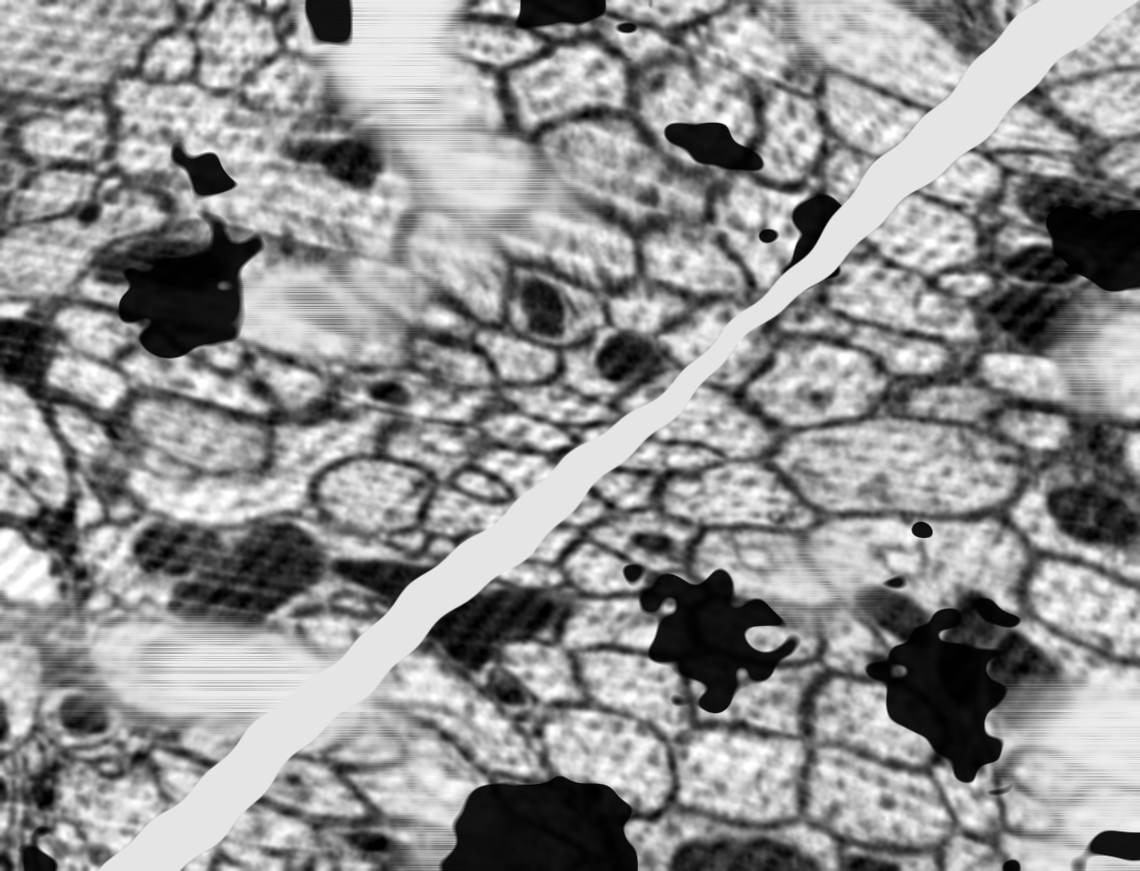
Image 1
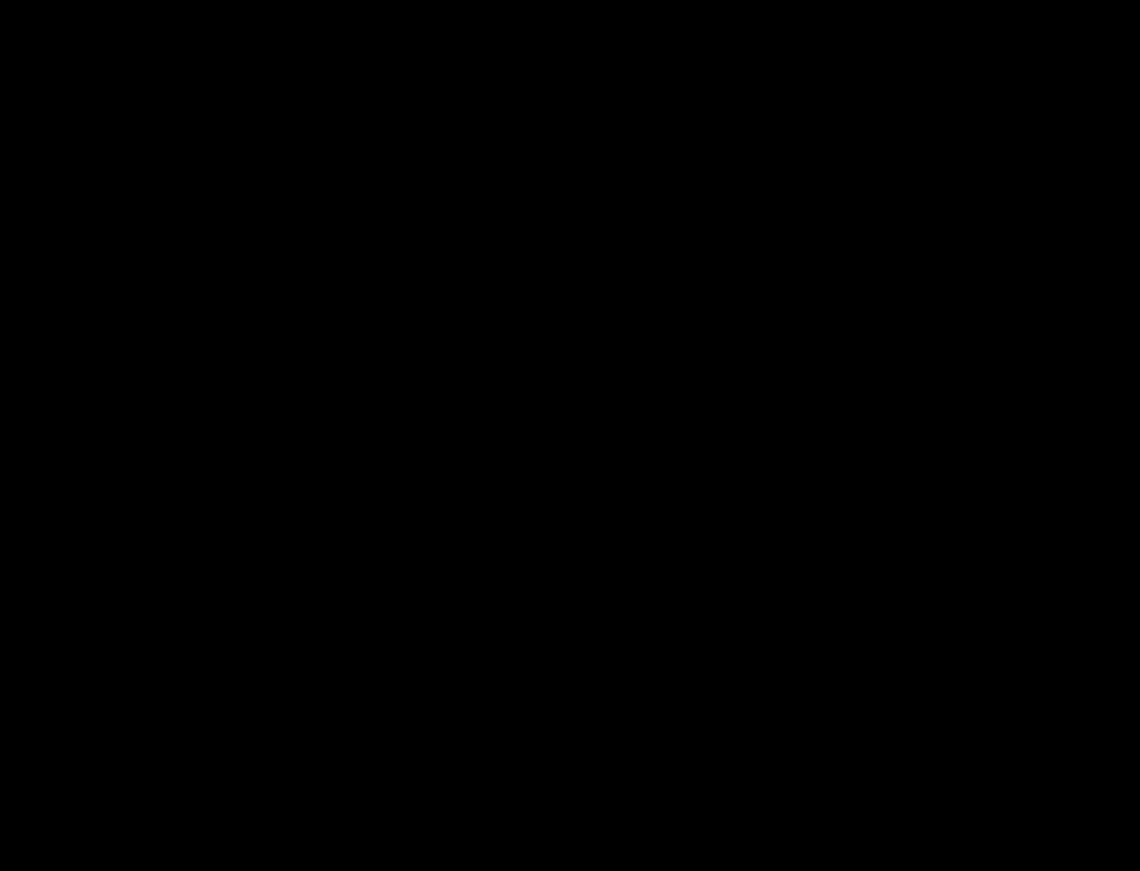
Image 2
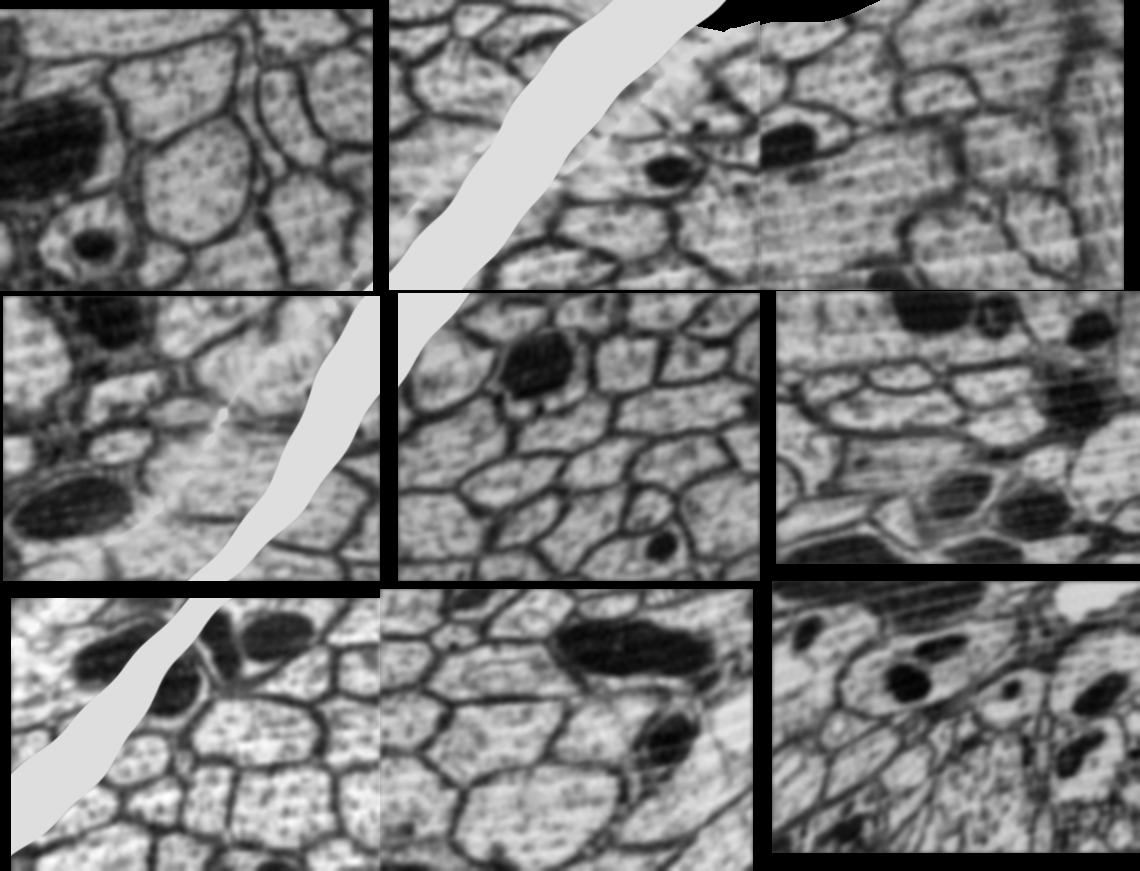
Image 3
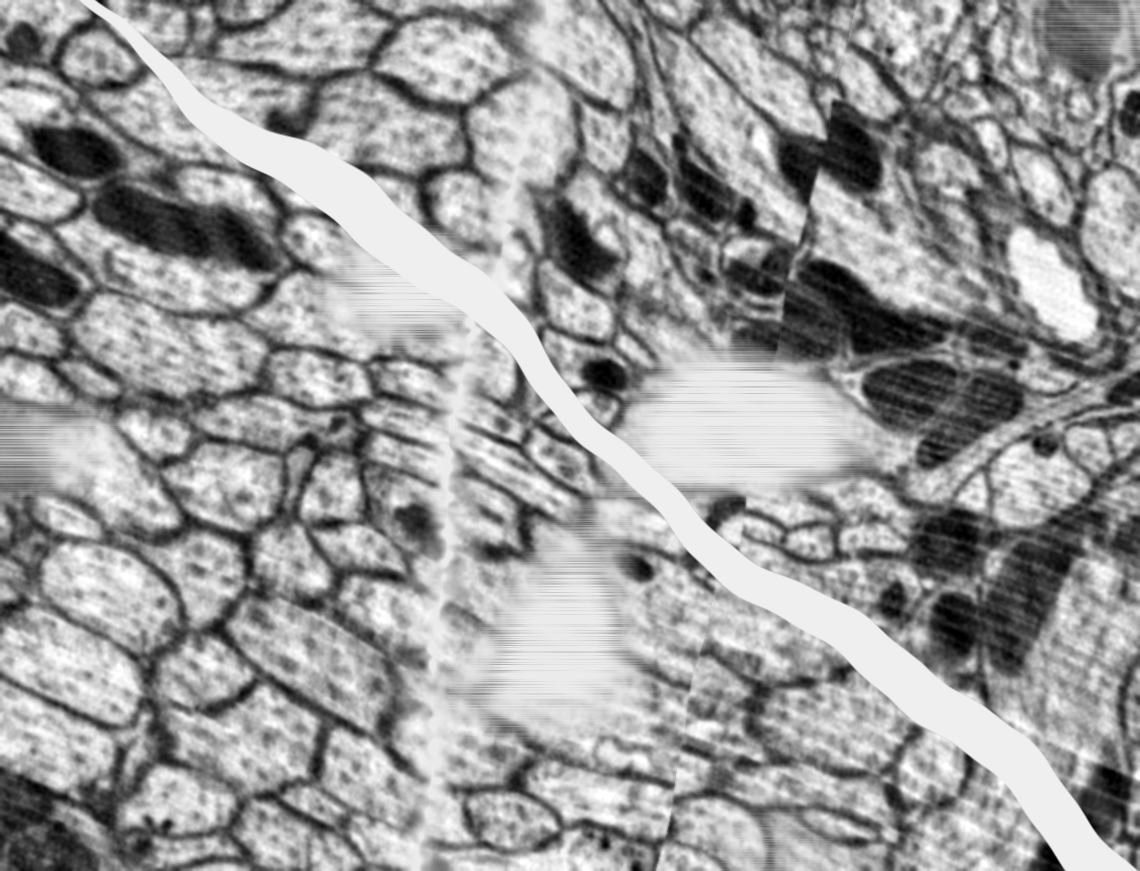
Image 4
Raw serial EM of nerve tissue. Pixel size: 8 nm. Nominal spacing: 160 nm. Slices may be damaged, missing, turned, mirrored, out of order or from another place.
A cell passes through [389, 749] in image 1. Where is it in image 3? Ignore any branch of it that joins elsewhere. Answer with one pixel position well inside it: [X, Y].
[745, 735]

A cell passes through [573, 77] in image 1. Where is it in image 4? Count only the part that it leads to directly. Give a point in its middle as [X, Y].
[362, 775]

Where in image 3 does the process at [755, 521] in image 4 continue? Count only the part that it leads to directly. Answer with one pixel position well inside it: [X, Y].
[822, 388]

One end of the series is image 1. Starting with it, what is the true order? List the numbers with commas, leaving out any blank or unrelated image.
1, 3, 4

